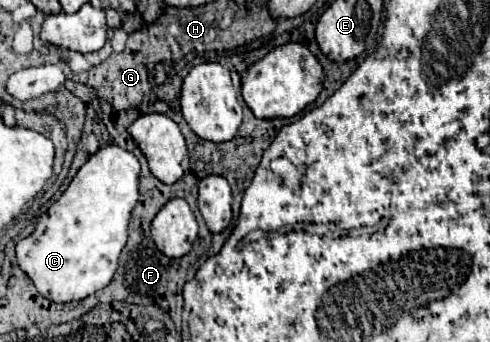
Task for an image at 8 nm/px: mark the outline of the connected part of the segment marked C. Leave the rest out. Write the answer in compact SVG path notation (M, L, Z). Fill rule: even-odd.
M107 145L93 153L83 167L77 171L69 187L63 195L43 213L35 225L35 231L17 243L17 263L19 267L31 277L37 291L55 301L55 303L69 303L81 301L95 291L107 287L117 271L119 255L127 243L127 227L131 211L139 201L139 161L137 157L119 147Z

